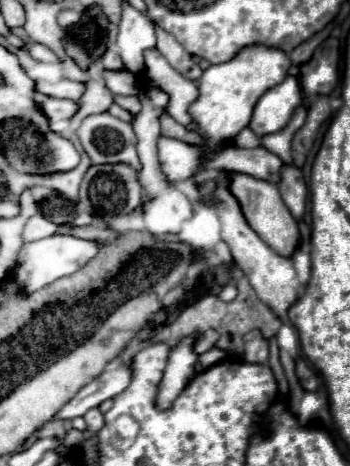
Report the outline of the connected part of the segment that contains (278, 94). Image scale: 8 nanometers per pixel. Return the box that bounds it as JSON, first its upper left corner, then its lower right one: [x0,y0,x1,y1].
[250,75,302,137]

